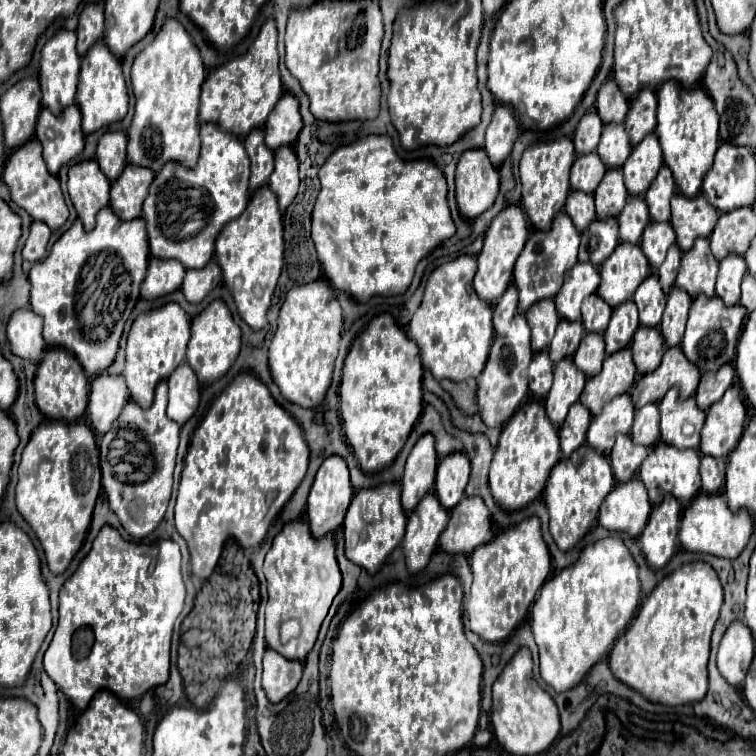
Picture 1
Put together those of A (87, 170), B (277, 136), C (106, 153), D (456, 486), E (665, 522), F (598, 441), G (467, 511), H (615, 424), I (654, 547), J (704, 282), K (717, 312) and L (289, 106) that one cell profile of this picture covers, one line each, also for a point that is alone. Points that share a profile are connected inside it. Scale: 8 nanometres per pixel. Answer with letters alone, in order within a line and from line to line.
A
B L
C
D
E I
F H
G
J
K

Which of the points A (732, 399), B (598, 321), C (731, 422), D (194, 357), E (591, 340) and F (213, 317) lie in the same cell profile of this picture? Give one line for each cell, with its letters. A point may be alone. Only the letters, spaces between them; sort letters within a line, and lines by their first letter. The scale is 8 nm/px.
A C
B
D F
E

